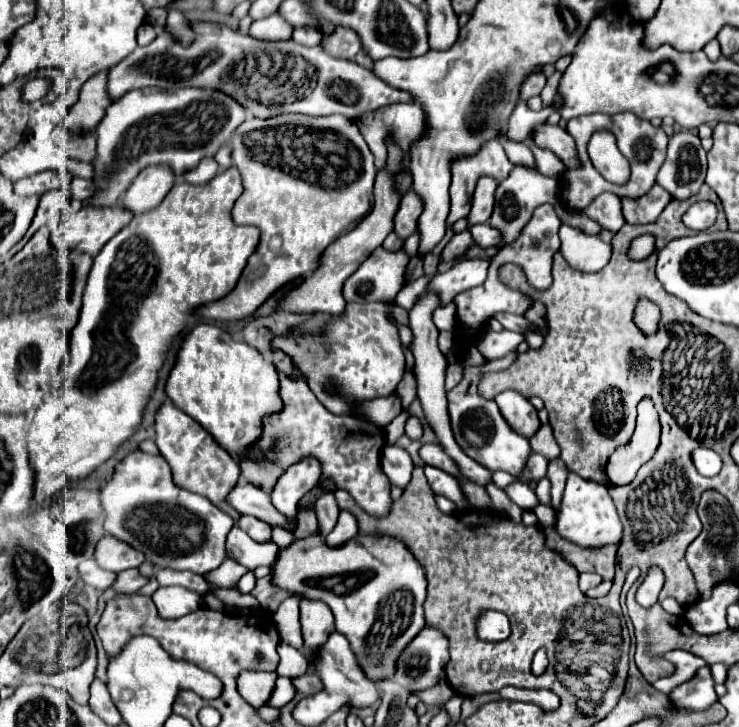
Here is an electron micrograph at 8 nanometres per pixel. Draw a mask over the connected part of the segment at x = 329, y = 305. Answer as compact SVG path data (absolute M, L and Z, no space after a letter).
M389 144L389 160L385 170L377 172L375 180L375 202L373 210L357 224L355 230L347 232L345 236L337 238L319 258L319 266L307 274L299 284L295 284L279 302L277 302L277 312L289 312L289 314L313 314L313 312L325 312L333 316L341 316L345 312L345 300L341 294L343 282L357 270L357 266L377 248L383 244L385 236L393 230L393 216L397 212L401 196L393 188L393 176L401 172L401 158L403 152L395 146Z

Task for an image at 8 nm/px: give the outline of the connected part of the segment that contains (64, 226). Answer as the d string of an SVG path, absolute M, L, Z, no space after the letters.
M83 206L77 214L61 218L59 228L51 232L51 244L59 250L81 250L81 254L95 258L129 220L131 214L121 210L121 206Z

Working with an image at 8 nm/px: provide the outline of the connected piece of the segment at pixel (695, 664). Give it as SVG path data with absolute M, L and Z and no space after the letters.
M673 650L669 654L665 654L665 658L675 666L675 672L671 676L665 676L661 680L657 680L653 686L657 690L661 690L663 694L669 694L669 690L673 690L675 686L679 686L681 682L687 682L693 678L693 674L701 668L707 666L707 662L703 658L697 658L695 654L689 654L685 650Z

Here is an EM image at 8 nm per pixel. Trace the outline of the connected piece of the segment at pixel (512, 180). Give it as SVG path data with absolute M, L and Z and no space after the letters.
M515 166L515 168L511 170L509 178L503 180L503 182L497 186L497 192L495 192L495 210L493 210L493 216L489 218L489 224L493 224L497 230L503 232L503 242L501 242L499 246L503 246L503 244L507 244L507 242L511 242L511 240L515 240L515 238L519 236L521 228L525 226L525 222L529 222L529 218L531 218L531 214L533 214L533 210L535 210L537 206L541 206L541 204L555 204L555 202L559 200L559 196L561 196L561 190L559 190L559 182L557 182L557 180L553 180L553 178L549 178L549 176L541 176L537 168Z

